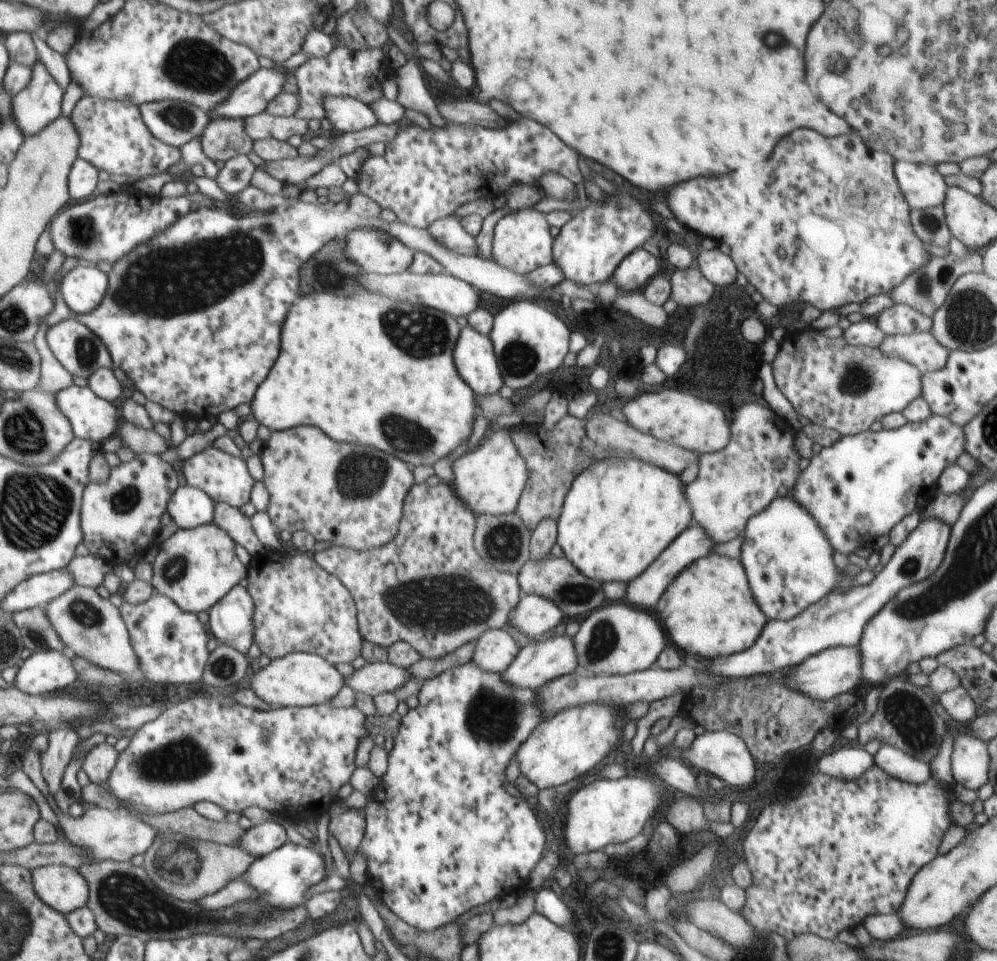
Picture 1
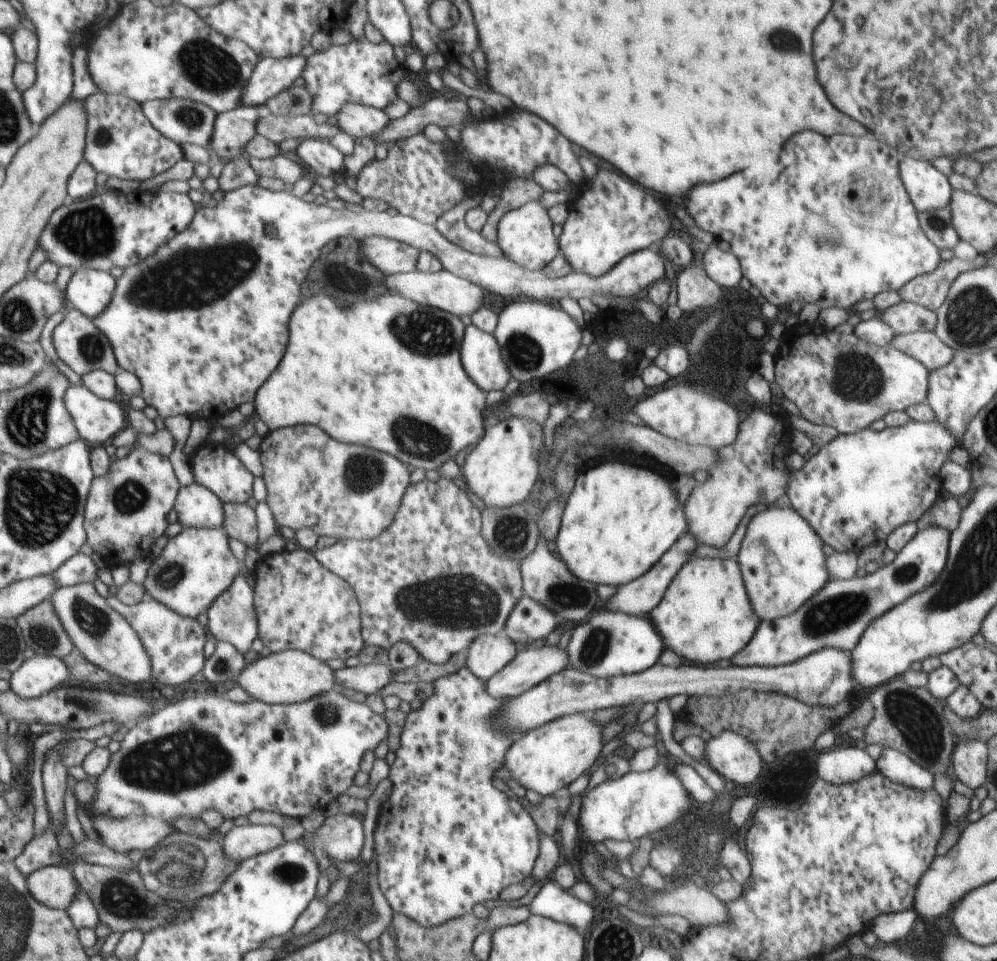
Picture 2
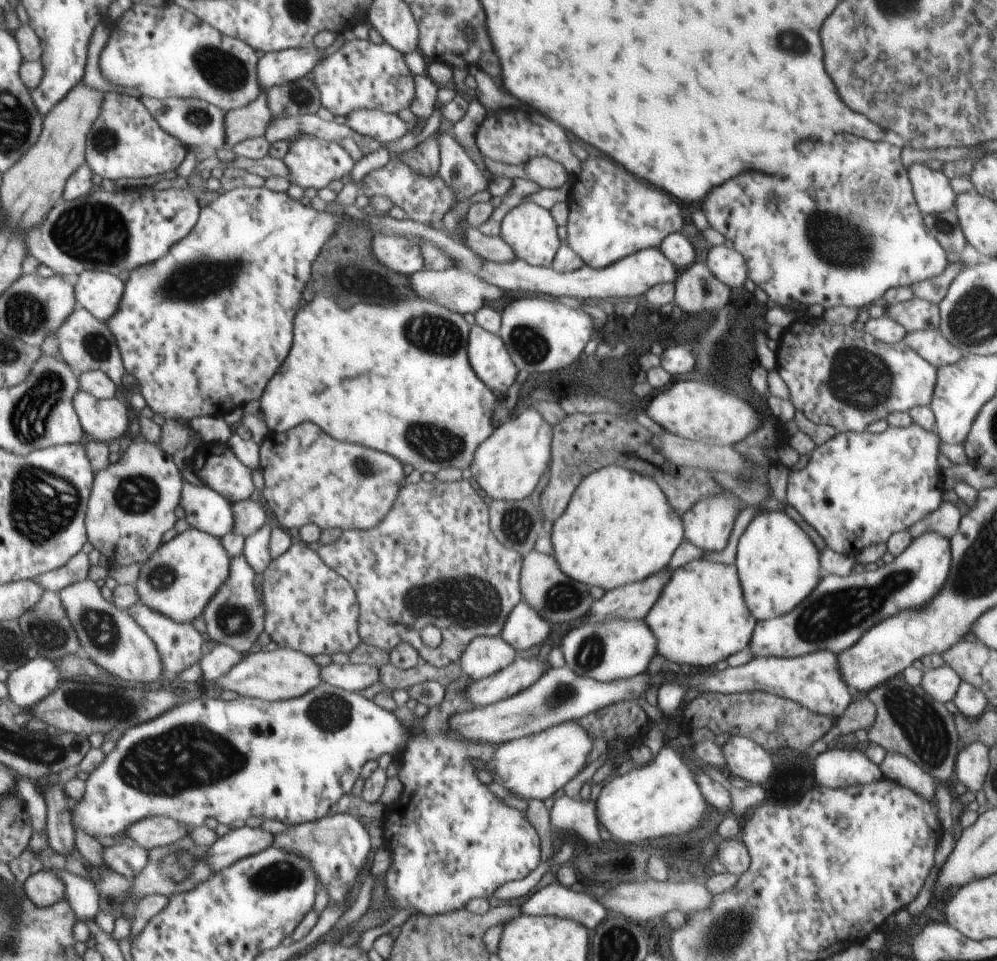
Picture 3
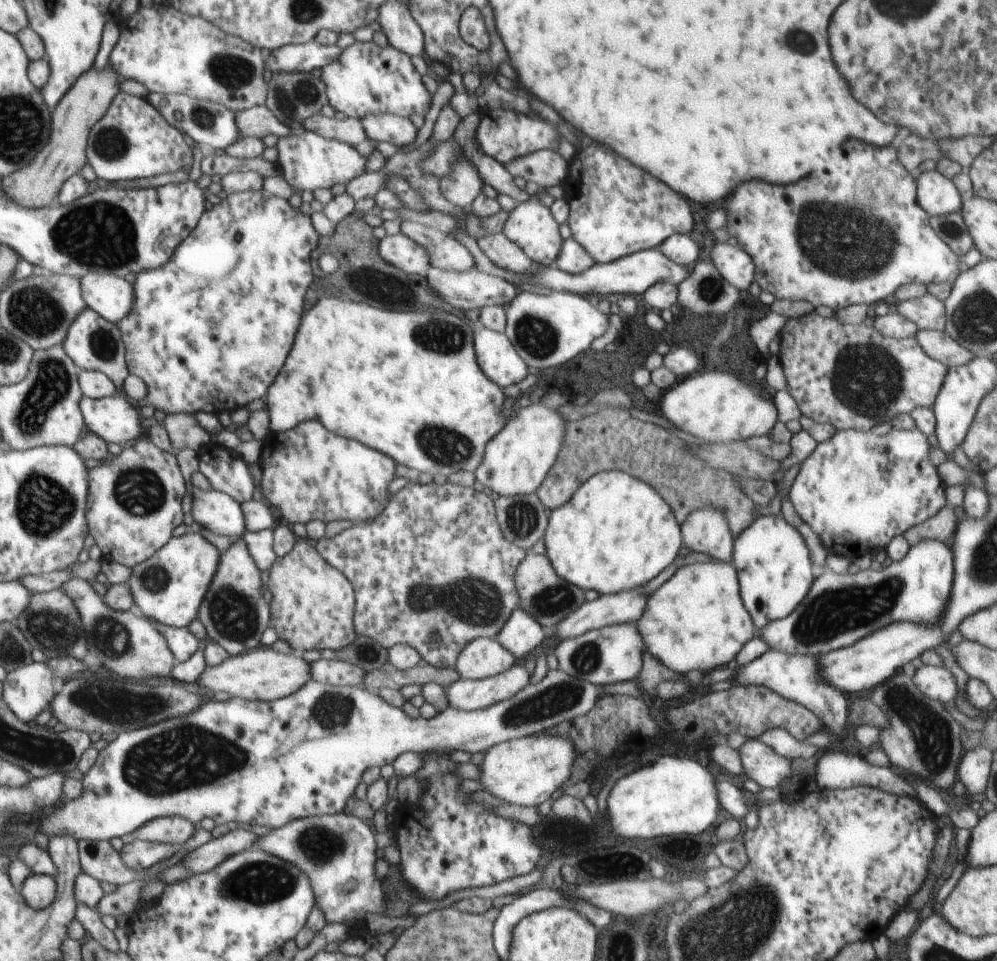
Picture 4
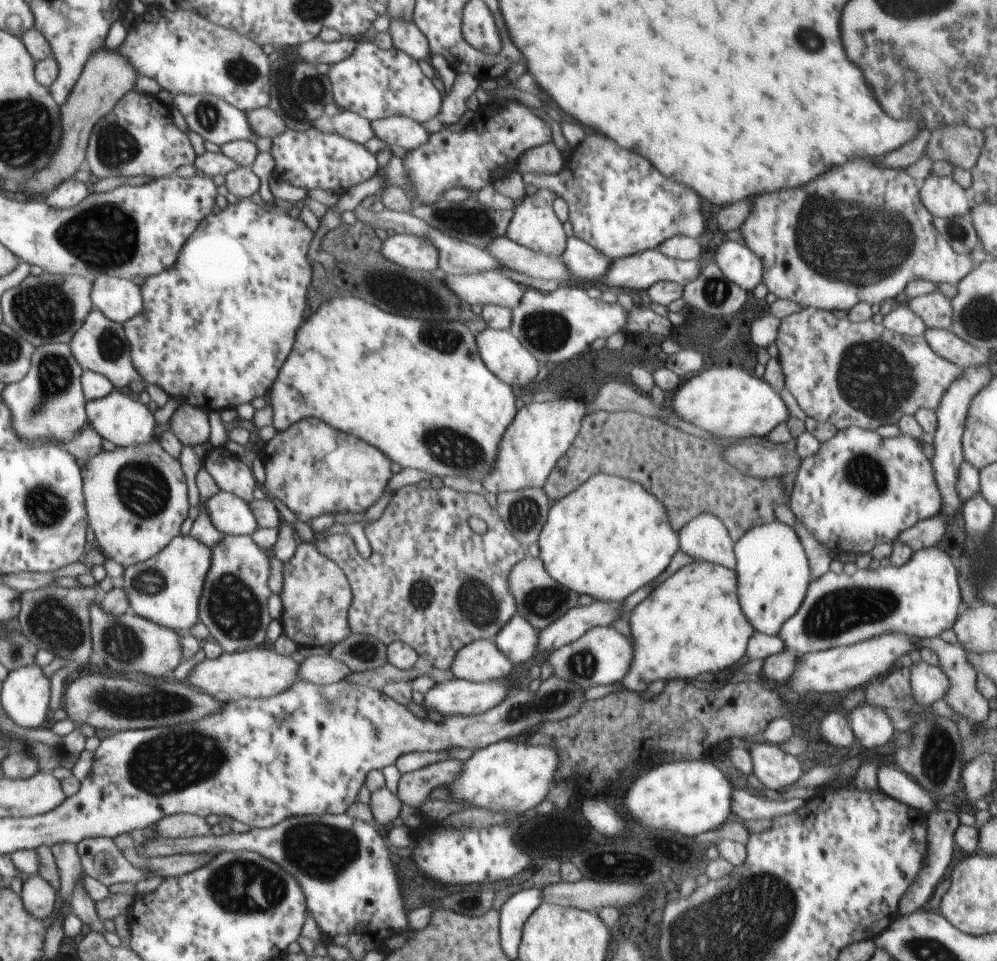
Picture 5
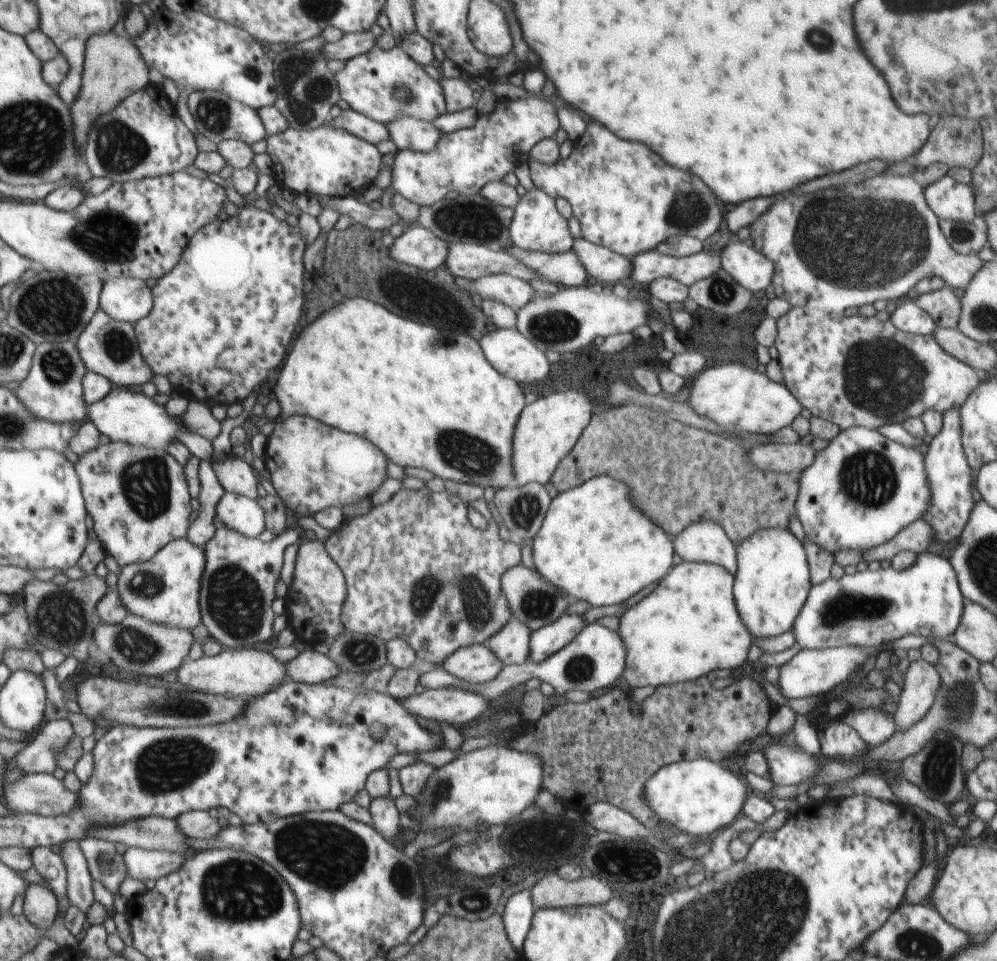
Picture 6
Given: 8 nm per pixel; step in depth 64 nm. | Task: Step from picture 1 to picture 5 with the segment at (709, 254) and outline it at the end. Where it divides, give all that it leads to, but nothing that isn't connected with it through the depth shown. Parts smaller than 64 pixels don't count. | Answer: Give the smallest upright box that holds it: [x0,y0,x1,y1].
[714,241,762,291]

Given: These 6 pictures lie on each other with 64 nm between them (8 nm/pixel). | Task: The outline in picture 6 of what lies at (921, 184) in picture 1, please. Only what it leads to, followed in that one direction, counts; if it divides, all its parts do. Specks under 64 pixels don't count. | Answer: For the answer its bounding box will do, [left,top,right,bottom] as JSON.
[923,174,978,222]

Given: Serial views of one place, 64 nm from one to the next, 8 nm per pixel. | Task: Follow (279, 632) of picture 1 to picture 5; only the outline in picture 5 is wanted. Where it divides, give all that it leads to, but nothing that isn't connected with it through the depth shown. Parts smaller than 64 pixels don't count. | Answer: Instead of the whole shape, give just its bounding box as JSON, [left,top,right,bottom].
[278,540,352,648]

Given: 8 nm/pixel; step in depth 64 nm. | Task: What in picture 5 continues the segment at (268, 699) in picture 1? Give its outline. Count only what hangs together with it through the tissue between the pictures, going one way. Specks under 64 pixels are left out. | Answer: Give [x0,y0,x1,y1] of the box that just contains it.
[186,647,300,698]

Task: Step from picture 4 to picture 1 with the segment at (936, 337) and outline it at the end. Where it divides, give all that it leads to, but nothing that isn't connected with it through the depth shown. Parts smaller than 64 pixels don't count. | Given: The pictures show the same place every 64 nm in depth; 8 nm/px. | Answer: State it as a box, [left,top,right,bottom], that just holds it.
[878,331,950,374]

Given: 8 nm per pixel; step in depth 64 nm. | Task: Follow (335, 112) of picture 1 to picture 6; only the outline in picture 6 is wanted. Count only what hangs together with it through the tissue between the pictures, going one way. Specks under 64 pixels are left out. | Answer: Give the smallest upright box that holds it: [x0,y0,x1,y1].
[386,117,443,152]

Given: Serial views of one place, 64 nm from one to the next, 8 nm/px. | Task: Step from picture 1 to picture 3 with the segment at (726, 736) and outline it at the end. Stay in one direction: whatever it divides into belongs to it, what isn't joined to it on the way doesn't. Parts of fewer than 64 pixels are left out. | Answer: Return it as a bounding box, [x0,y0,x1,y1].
[718,734,776,785]

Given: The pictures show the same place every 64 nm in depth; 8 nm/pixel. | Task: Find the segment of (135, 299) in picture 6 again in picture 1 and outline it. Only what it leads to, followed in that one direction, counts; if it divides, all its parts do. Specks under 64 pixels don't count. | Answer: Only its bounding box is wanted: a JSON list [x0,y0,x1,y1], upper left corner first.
[60,264,109,314]

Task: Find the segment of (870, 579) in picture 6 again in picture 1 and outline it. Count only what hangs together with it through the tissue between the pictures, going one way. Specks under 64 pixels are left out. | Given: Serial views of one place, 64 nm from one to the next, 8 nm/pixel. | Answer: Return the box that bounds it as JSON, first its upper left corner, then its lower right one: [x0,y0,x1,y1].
[698,518,951,678]

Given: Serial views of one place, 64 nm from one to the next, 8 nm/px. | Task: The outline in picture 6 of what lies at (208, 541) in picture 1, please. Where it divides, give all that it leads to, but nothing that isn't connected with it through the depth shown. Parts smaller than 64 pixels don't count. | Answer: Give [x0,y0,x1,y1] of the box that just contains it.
[116,537,206,630]

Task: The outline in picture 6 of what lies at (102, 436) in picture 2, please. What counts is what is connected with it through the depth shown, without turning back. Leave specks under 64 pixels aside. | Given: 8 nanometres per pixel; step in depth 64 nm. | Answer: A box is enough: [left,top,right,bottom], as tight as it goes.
[88,386,211,460]

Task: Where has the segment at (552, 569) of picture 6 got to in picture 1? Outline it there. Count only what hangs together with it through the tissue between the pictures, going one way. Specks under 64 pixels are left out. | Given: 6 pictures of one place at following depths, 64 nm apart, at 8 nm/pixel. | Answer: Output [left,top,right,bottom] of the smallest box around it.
[557,459,694,582]

